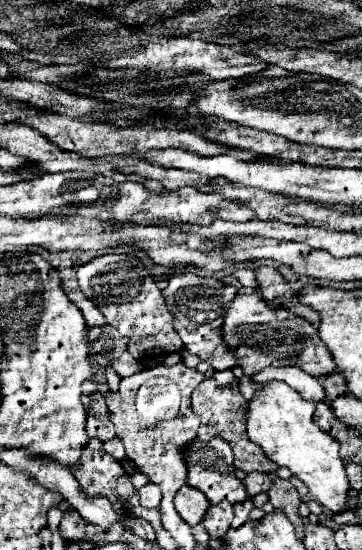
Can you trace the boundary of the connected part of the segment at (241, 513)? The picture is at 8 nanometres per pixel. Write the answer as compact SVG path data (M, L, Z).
M247 498L245 502L237 502L233 508L235 508L235 518L233 518L233 522L231 522L231 528L239 528L241 524L245 524L245 522L249 520L247 514L249 514L251 508L253 508L253 500Z

